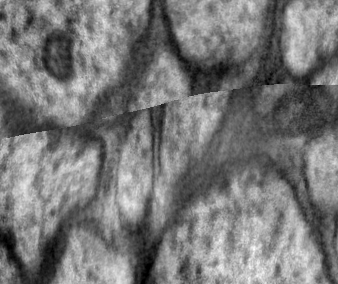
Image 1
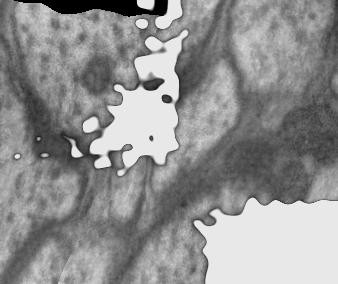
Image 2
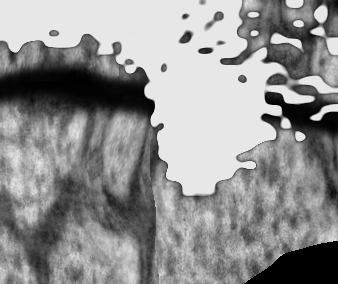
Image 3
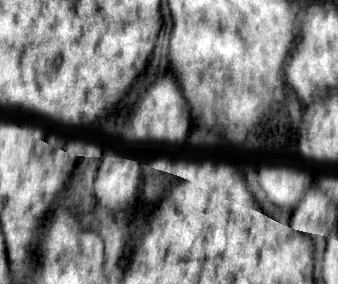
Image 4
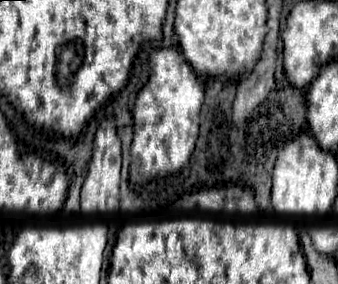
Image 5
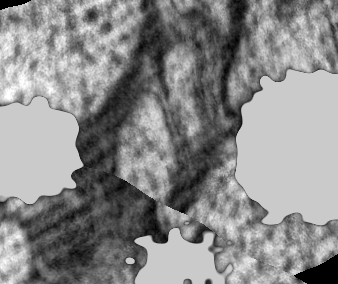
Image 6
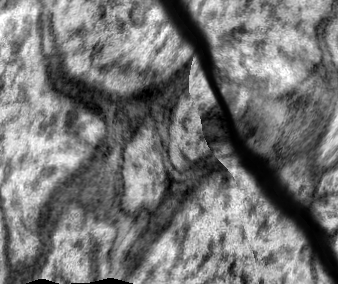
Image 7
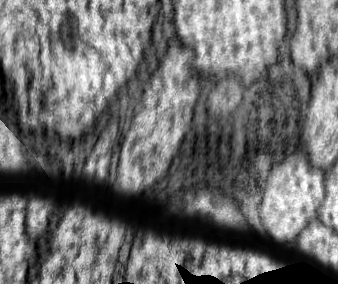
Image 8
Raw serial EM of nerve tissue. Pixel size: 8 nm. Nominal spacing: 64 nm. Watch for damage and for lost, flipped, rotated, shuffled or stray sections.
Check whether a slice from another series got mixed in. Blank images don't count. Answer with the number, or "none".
none

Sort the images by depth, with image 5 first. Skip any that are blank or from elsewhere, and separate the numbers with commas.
5, 3, 1, 2, 8, 6, 4, 7

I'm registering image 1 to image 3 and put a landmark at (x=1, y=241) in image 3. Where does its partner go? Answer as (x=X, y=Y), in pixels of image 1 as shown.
(x=0, y=263)

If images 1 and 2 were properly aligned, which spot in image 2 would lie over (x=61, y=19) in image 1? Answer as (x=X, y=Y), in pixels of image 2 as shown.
(x=116, y=43)

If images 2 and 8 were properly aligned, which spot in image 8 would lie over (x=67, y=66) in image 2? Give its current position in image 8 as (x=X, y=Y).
(x=41, y=16)

